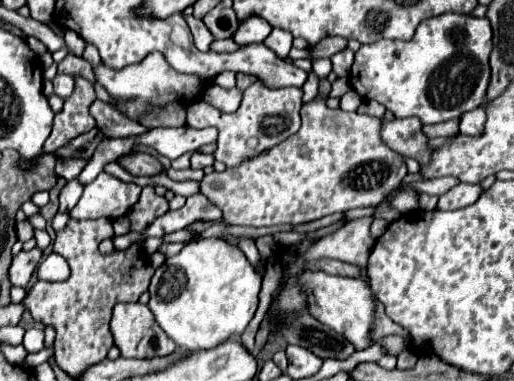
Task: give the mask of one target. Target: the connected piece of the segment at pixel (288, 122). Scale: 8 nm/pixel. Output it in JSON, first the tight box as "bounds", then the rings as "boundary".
{"bounds":[186,80,302,166],"boundary":[[[260,80],[250,84],[244,90],[242,104],[236,112],[224,114],[210,104],[194,102],[188,106],[186,124],[192,128],[218,128],[216,150],[212,152],[218,162],[226,166],[238,166],[242,160],[254,158],[260,152],[284,142],[288,136],[296,134],[300,128],[300,108],[302,108],[302,90],[296,87],[268,88]]]}

